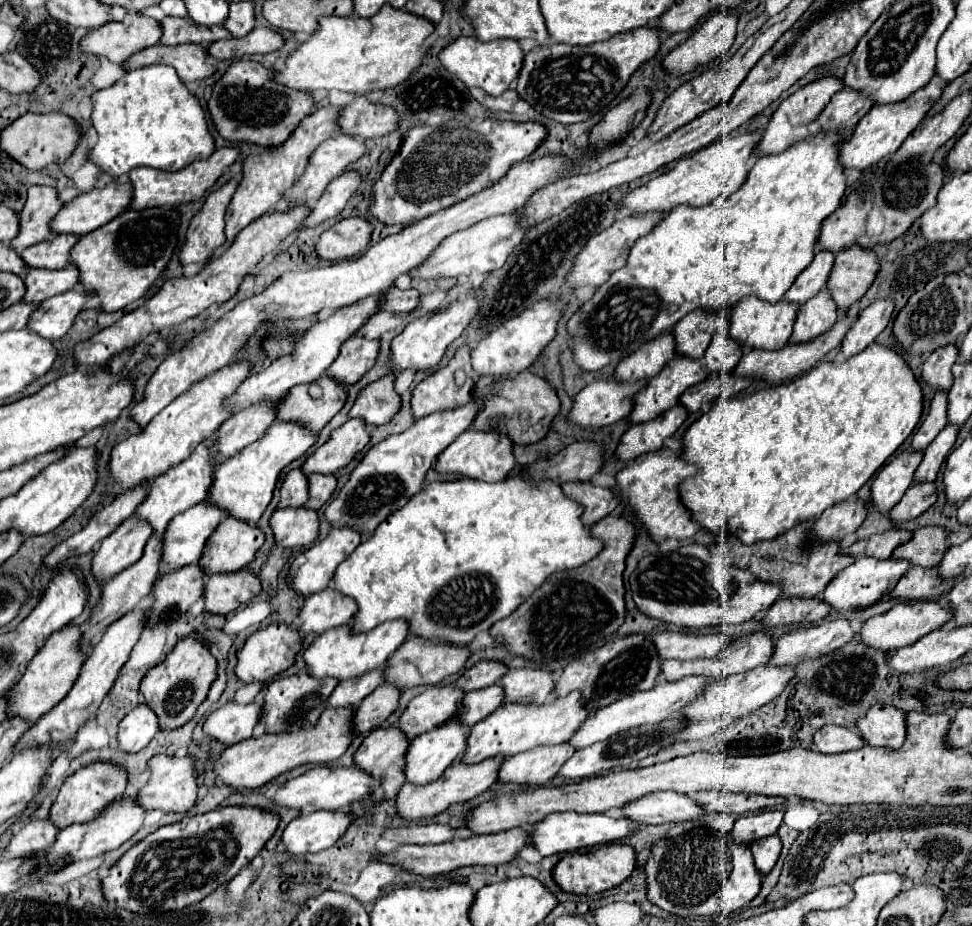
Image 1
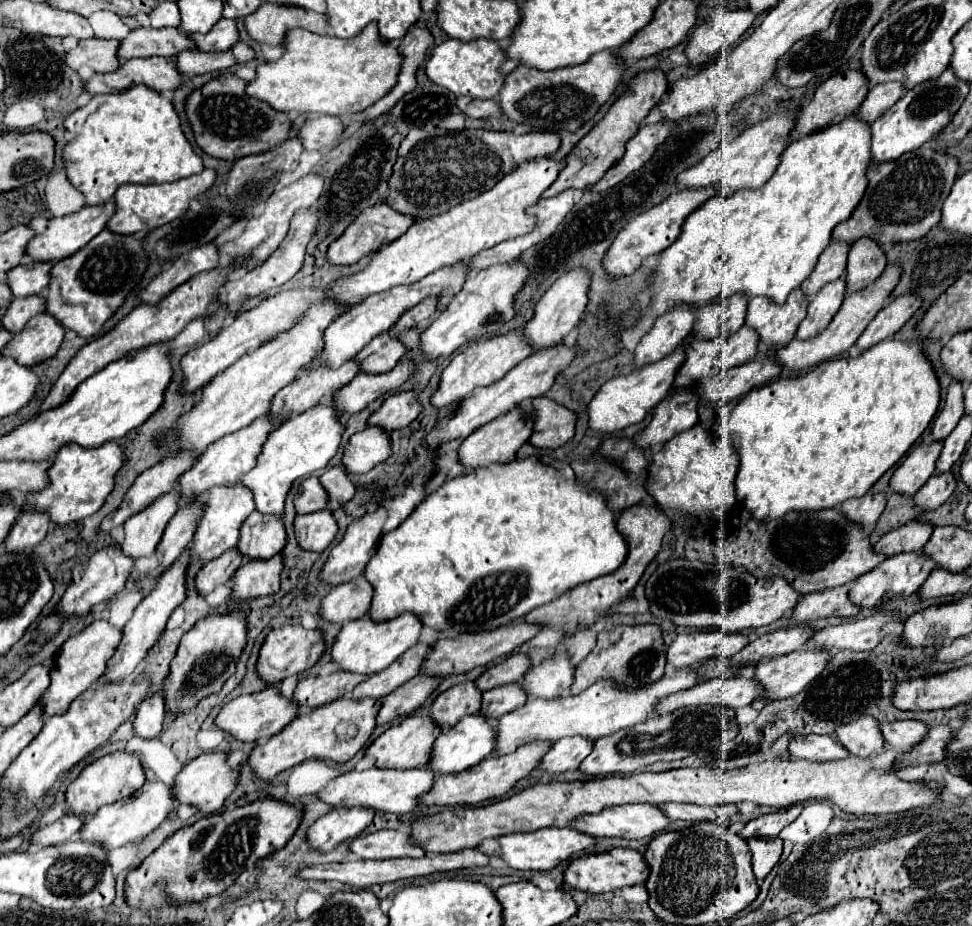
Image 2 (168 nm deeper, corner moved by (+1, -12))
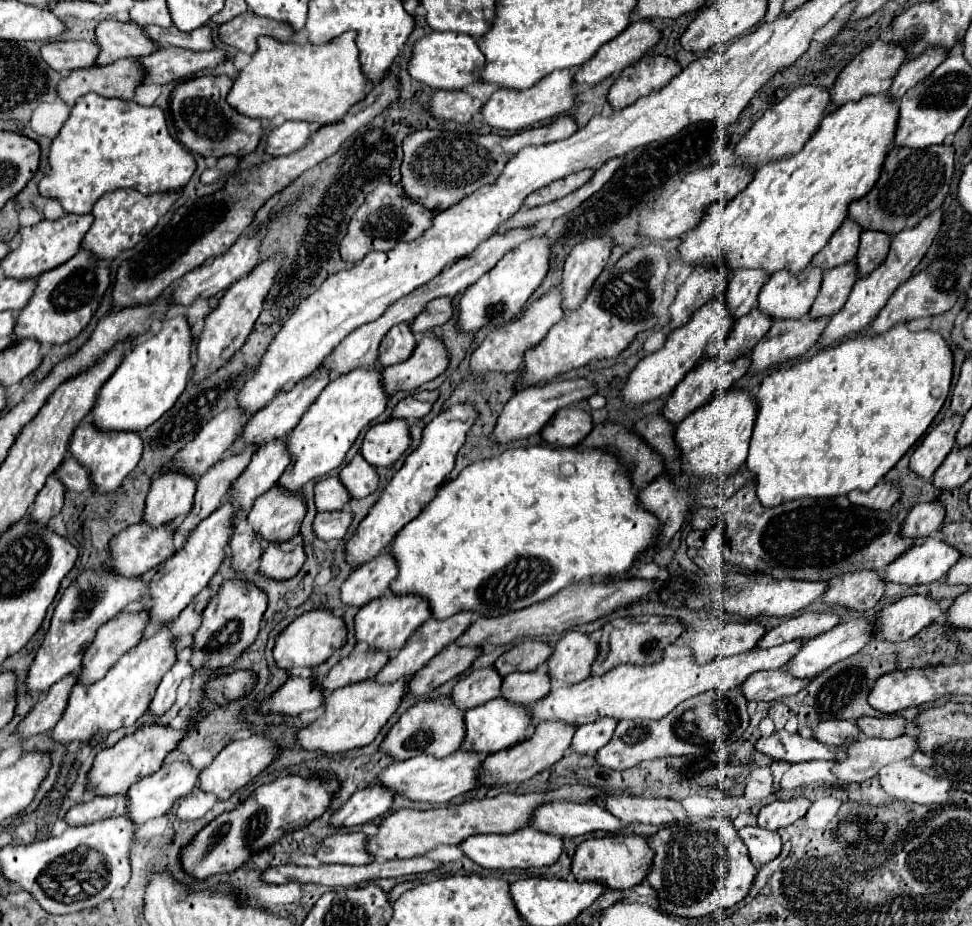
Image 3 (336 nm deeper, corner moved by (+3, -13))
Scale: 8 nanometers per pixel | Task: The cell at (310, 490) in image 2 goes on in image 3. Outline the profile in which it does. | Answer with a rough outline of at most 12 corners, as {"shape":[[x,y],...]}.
{"shape":[[338,478],[314,486],[318,512],[342,510],[350,500]]}

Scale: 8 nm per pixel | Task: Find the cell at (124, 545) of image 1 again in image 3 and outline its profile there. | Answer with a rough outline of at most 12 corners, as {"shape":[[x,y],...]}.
{"shape":[[166,472],[152,480],[142,522],[160,528],[190,512],[196,482]]}

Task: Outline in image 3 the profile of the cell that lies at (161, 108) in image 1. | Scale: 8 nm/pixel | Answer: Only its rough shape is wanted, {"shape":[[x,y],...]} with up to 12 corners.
{"shape":[[90,92],[38,186],[88,214],[118,188],[180,190],[194,156],[162,108]]}

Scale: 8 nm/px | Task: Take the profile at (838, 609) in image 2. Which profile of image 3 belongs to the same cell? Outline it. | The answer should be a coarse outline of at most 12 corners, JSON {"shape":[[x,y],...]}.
{"shape":[[878,572],[832,578],[824,604],[858,612],[874,608],[884,594]]}

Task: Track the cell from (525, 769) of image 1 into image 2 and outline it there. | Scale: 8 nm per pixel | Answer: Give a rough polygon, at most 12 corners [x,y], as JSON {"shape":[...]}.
{"shape":[[564,737],[538,767],[552,775],[578,769],[594,741]]}

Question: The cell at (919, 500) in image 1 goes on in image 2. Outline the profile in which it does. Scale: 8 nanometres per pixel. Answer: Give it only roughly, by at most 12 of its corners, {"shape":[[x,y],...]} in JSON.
{"shape":[[952,471],[932,475],[914,495],[920,509],[940,507],[956,489]]}

